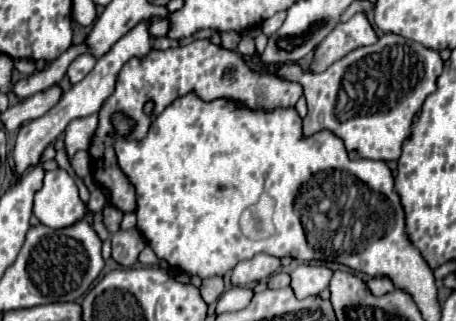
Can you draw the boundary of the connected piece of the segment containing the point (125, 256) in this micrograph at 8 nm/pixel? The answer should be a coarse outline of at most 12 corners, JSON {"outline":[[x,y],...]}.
{"outline":[[138,228],[112,234],[112,258],[134,266],[146,240]]}

